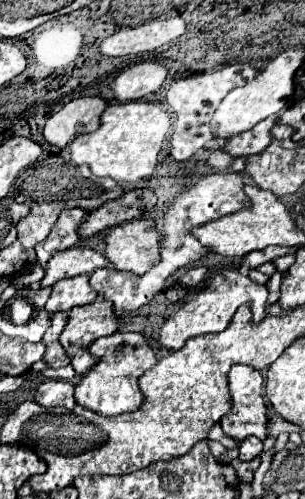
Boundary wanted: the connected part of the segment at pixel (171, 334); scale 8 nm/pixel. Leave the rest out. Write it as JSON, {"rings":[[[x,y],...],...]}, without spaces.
{"rings":[[[221,270],[211,284],[207,284],[193,300],[181,304],[179,312],[175,312],[161,328],[159,332],[159,342],[163,348],[167,350],[179,350],[183,348],[183,344],[199,334],[215,334],[215,332],[223,332],[235,310],[241,304],[251,304],[251,312],[253,312],[253,322],[261,322],[267,314],[265,314],[265,306],[267,306],[267,288],[261,284],[255,284],[253,280],[249,280],[243,272],[239,270]]]}

